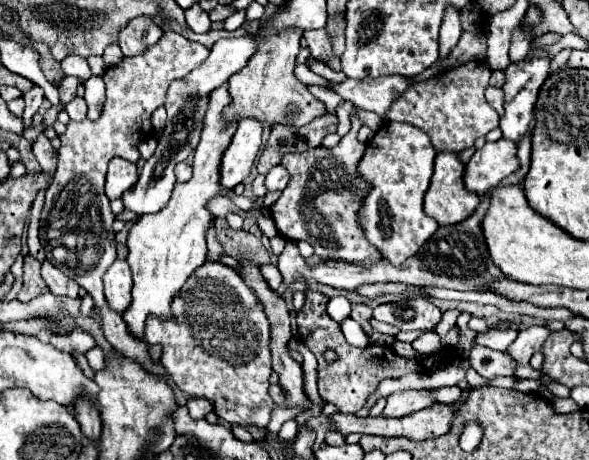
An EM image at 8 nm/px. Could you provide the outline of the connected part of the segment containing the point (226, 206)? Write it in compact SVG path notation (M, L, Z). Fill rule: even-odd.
M217 197L217 199L209 201L209 211L211 211L215 217L225 217L225 213L229 213L229 211L235 211L235 213L247 217L247 211L237 209L229 199L223 199L223 197Z

